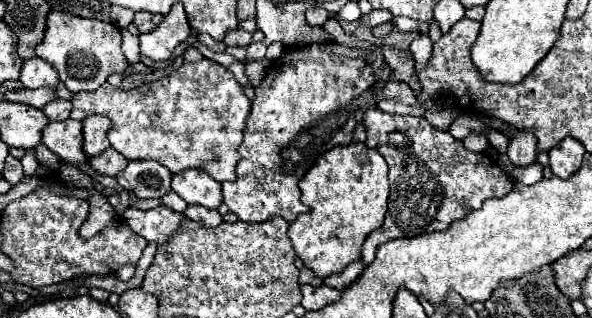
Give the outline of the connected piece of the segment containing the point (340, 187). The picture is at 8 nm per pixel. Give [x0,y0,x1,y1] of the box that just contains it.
[288,143,388,279]

